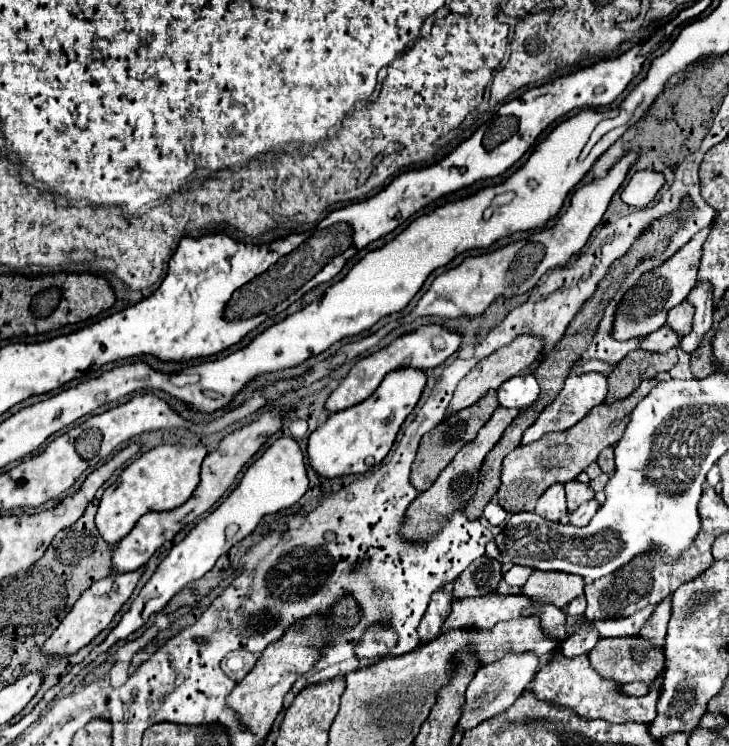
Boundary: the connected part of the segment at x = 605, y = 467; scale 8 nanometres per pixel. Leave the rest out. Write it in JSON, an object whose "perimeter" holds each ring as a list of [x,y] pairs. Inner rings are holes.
{"perimeter":[[[611,446],[605,448],[605,450],[599,454],[597,464],[599,464],[599,468],[601,468],[603,472],[613,472],[615,464],[613,464],[613,448],[611,448]]]}

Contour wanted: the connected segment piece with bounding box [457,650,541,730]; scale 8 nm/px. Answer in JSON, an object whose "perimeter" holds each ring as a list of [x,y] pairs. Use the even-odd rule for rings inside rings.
{"perimeter":[[[527,650],[523,654],[507,654],[505,658],[501,658],[497,662],[481,666],[477,670],[473,682],[467,688],[467,702],[463,706],[463,714],[461,714],[457,730],[475,728],[479,722],[507,710],[507,706],[511,706],[511,702],[515,702],[521,696],[521,692],[527,688],[527,684],[539,670],[539,662],[541,662],[539,656],[531,650]]]}

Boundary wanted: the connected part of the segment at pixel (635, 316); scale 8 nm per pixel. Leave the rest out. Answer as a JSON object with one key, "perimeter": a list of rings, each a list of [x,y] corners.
{"perimeter":[[[703,228],[699,230],[683,248],[679,248],[669,260],[665,260],[661,266],[653,268],[651,272],[643,274],[635,286],[631,286],[623,300],[619,302],[617,310],[615,310],[615,320],[613,320],[613,328],[611,328],[611,336],[615,340],[631,340],[631,338],[645,338],[651,332],[659,330],[661,326],[665,326],[667,320],[667,312],[681,304],[683,300],[687,300],[689,292],[695,286],[695,278],[697,278],[697,270],[699,270],[699,262],[701,262],[701,244],[705,242],[707,234],[711,228]]]}

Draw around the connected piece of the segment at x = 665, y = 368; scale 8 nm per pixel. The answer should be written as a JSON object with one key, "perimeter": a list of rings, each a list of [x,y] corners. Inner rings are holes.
{"perimeter":[[[677,348],[659,354],[659,352],[647,352],[647,350],[633,350],[629,352],[617,366],[615,370],[607,376],[609,380],[609,392],[605,402],[613,404],[629,394],[649,378],[655,378],[661,372],[669,372],[677,364]]]}

